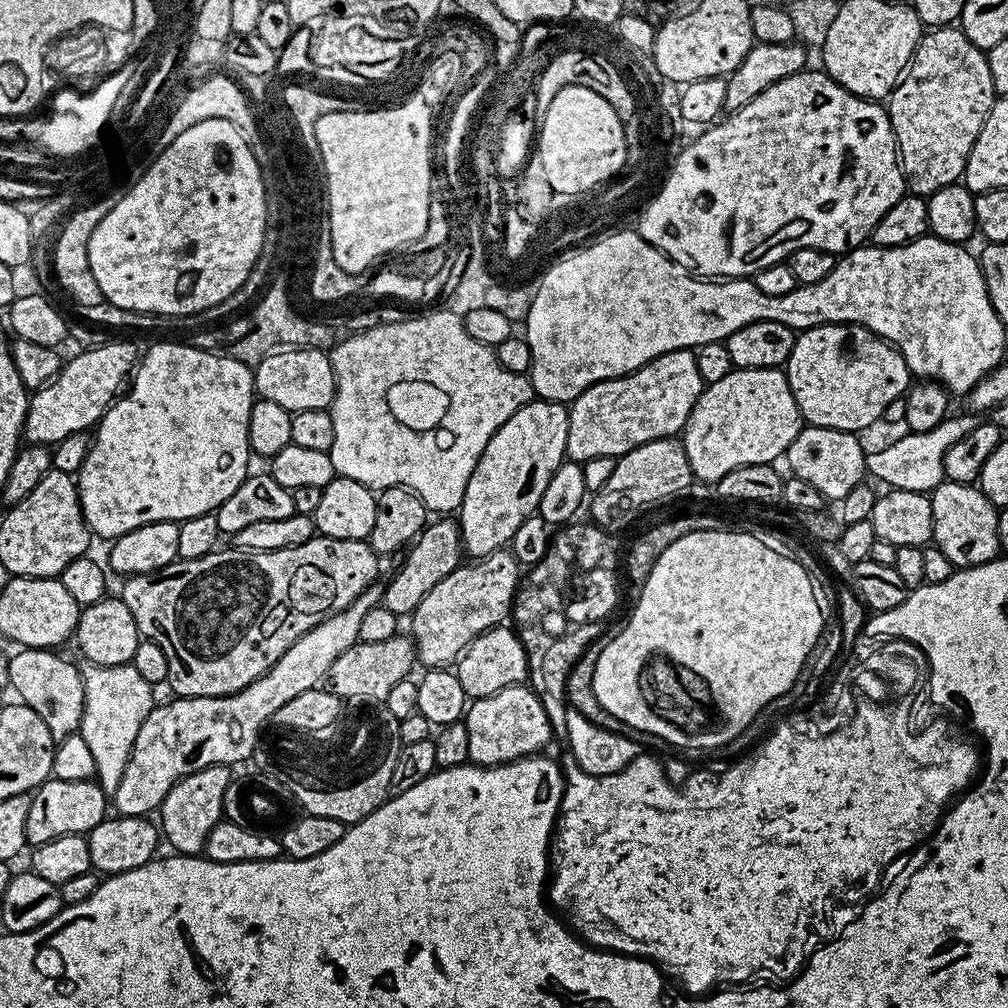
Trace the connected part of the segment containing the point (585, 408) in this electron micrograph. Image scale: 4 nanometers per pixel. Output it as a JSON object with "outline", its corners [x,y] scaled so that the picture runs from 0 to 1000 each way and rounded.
{"outline":[[[681,345],[657,351],[624,373],[585,383],[563,405],[563,455],[578,458],[602,452],[614,454],[641,438],[678,430],[687,404],[699,384],[692,371],[690,350]]]}

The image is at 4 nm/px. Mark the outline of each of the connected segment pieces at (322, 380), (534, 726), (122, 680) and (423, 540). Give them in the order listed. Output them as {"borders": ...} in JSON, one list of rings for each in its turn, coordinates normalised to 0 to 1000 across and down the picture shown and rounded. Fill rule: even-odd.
{"borders":[[[[284,347],[270,349],[260,355],[258,361],[252,365],[252,389],[257,396],[276,399],[280,407],[285,409],[299,409],[300,407],[328,406],[329,397],[333,394],[333,372],[329,366],[329,354],[322,347]]],[[[520,679],[494,685],[494,688],[486,688],[477,694],[468,694],[458,713],[464,730],[465,755],[480,762],[539,747],[540,741],[550,733],[548,717],[538,696],[527,682]]],[[[85,657],[79,664],[83,681],[83,702],[77,728],[84,733],[85,740],[92,746],[97,777],[102,786],[111,792],[120,776],[121,766],[125,762],[137,724],[154,702],[154,684],[130,659],[97,662]]],[[[433,514],[422,520],[417,531],[409,537],[407,543],[400,549],[401,557],[397,564],[389,571],[389,576],[379,583],[379,599],[395,612],[408,612],[409,606],[446,569],[458,559],[458,541],[456,539],[456,522],[448,514]]]]}

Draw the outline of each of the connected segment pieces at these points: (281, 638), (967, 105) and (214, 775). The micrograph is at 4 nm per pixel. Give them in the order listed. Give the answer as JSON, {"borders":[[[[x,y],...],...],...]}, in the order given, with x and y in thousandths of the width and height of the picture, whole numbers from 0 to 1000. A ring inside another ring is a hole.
{"borders":[[[[311,531],[300,542],[292,542],[284,546],[272,546],[271,548],[246,548],[242,544],[233,542],[219,543],[217,546],[205,548],[200,554],[195,556],[176,555],[175,559],[165,562],[159,567],[152,569],[137,569],[126,572],[117,587],[118,594],[125,597],[125,605],[133,609],[133,617],[137,621],[140,632],[144,635],[157,637],[161,645],[165,648],[167,658],[166,678],[171,679],[171,683],[176,691],[184,690],[227,690],[252,677],[260,669],[264,669],[284,649],[284,645],[293,635],[300,633],[315,617],[319,617],[325,611],[330,611],[332,607],[337,607],[343,601],[351,598],[364,583],[370,582],[373,566],[376,565],[378,557],[374,548],[365,541],[364,536],[336,536],[326,532]]],[[[950,26],[927,28],[914,35],[905,61],[879,99],[885,132],[889,135],[893,168],[897,170],[897,181],[904,193],[920,196],[935,188],[935,185],[942,185],[955,176],[962,149],[989,98],[977,49],[966,46]]],[[[213,758],[181,772],[172,780],[169,788],[165,788],[157,803],[157,817],[161,822],[162,832],[171,840],[168,842],[172,846],[180,849],[201,846],[204,831],[208,831],[208,823],[212,823],[212,819],[218,816],[221,811],[224,780],[231,777],[227,759]]]]}

